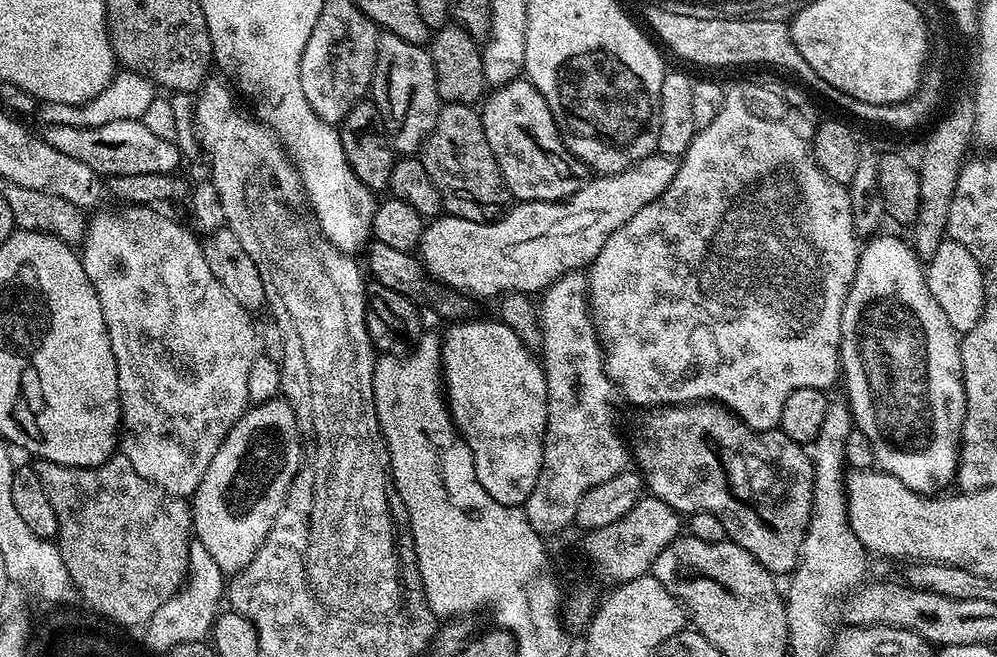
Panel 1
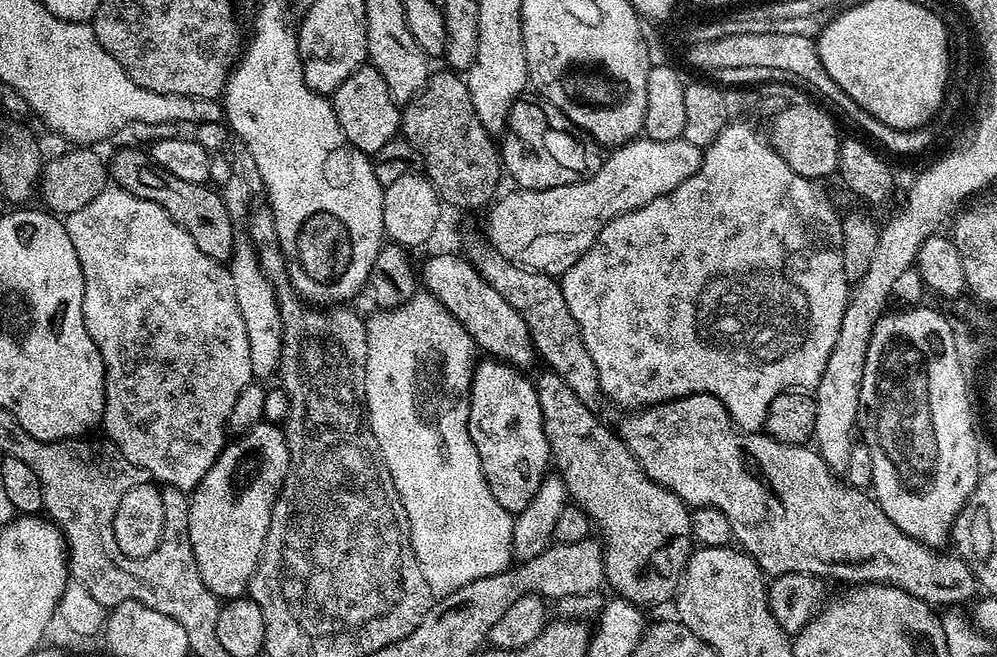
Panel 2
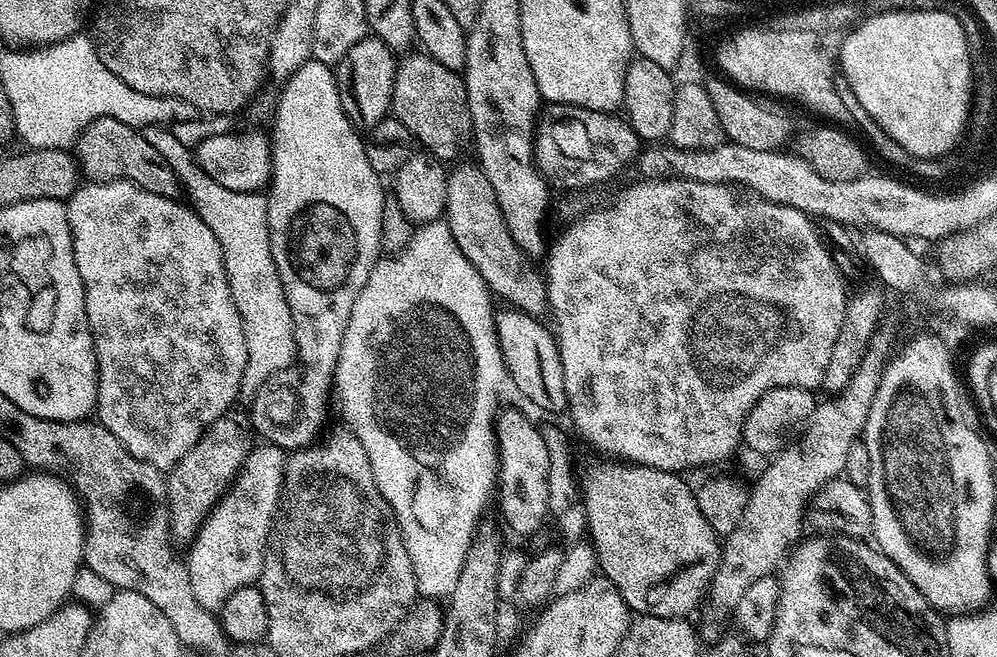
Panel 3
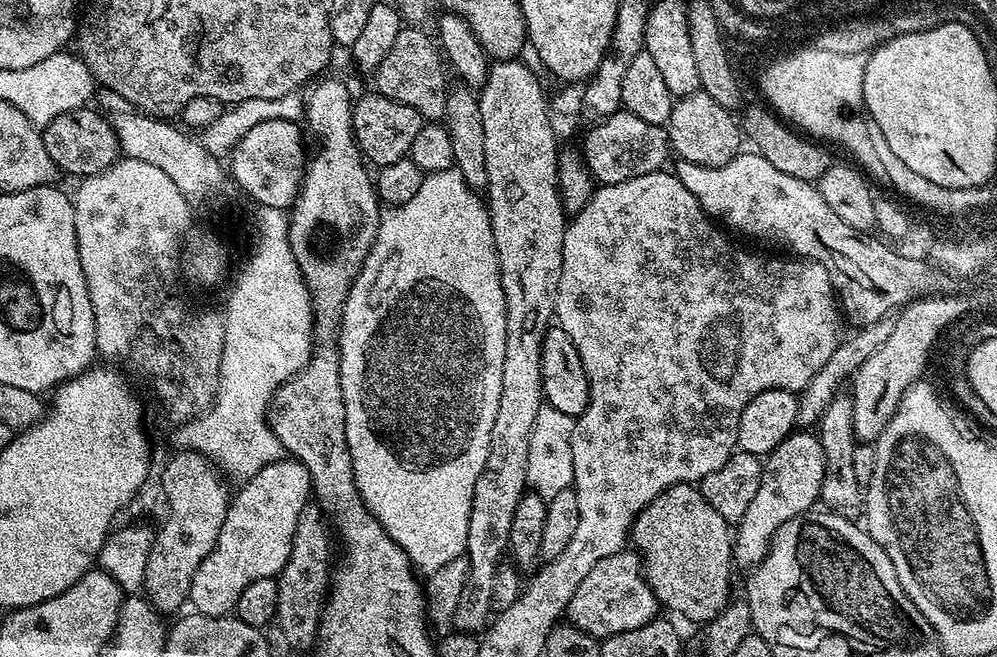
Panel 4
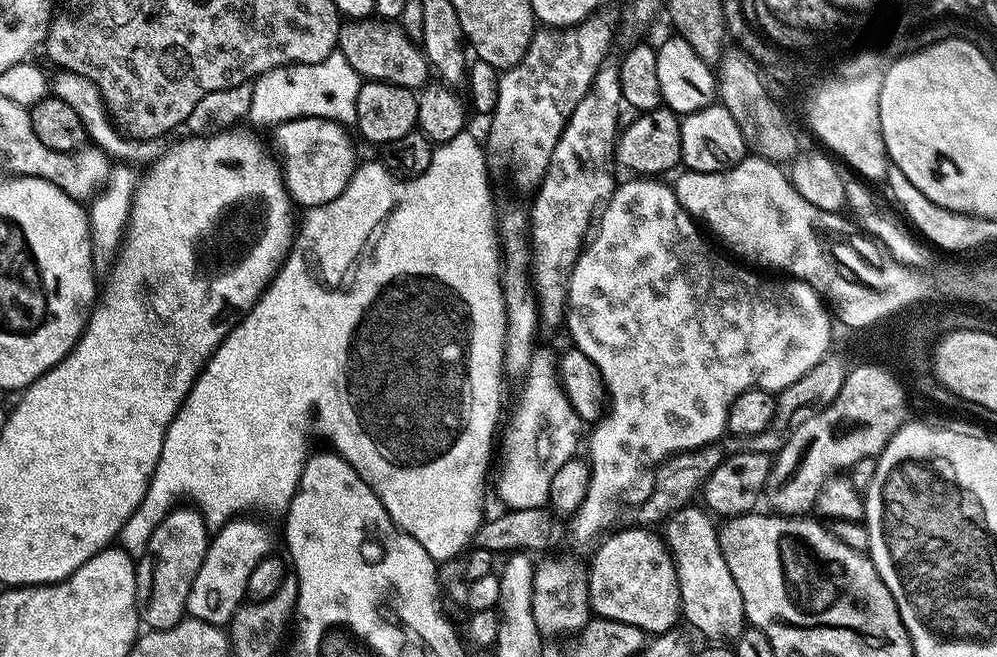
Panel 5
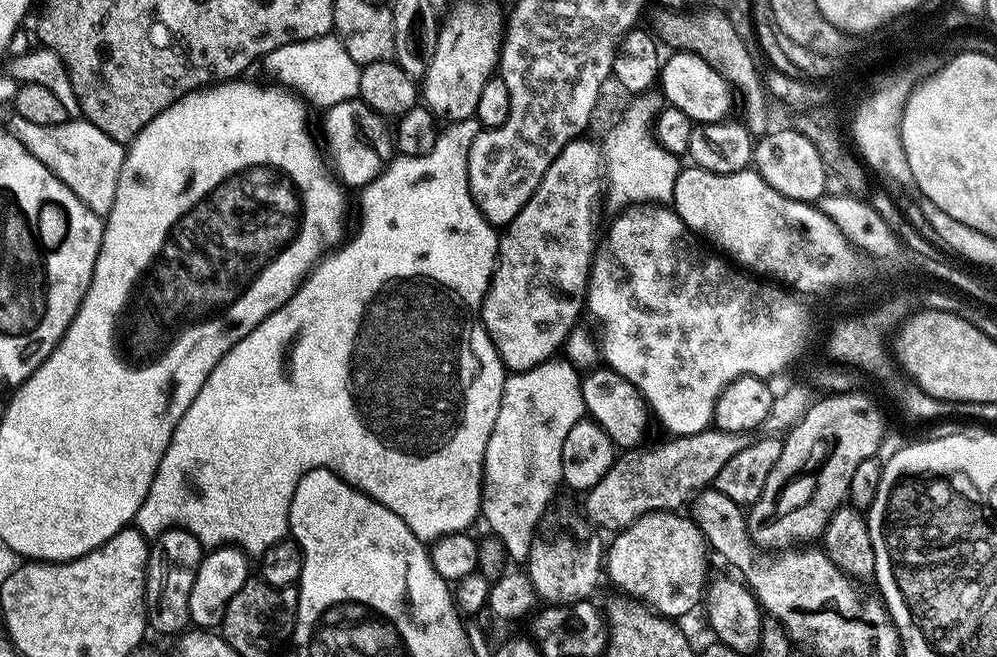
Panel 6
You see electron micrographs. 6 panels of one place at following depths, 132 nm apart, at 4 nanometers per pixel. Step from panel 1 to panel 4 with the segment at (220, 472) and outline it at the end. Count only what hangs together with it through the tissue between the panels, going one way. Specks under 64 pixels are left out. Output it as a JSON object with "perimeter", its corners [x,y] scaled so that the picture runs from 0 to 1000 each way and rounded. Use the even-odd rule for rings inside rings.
{"perimeter":[[[282,697],[271,709],[267,709],[240,738],[241,750],[232,756],[227,788],[223,795],[223,807],[219,813],[219,825],[215,825],[215,837],[207,843],[203,861],[199,861],[199,874],[195,874],[195,886],[189,906],[192,924],[203,938],[227,938],[236,927],[243,898],[251,892],[251,886],[259,886],[259,880],[277,880],[287,861],[293,836],[293,820],[297,801],[311,761],[311,732],[307,709],[296,697]]]}

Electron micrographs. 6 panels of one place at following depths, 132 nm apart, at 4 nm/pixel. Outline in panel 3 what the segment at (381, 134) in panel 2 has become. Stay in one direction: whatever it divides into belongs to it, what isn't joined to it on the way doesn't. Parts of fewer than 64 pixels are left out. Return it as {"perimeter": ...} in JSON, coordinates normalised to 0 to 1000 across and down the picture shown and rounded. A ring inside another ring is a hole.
{"perimeter":[[[370,52],[353,70],[337,100],[341,158],[358,196],[373,195],[392,172],[398,96],[398,84],[382,59]]]}

